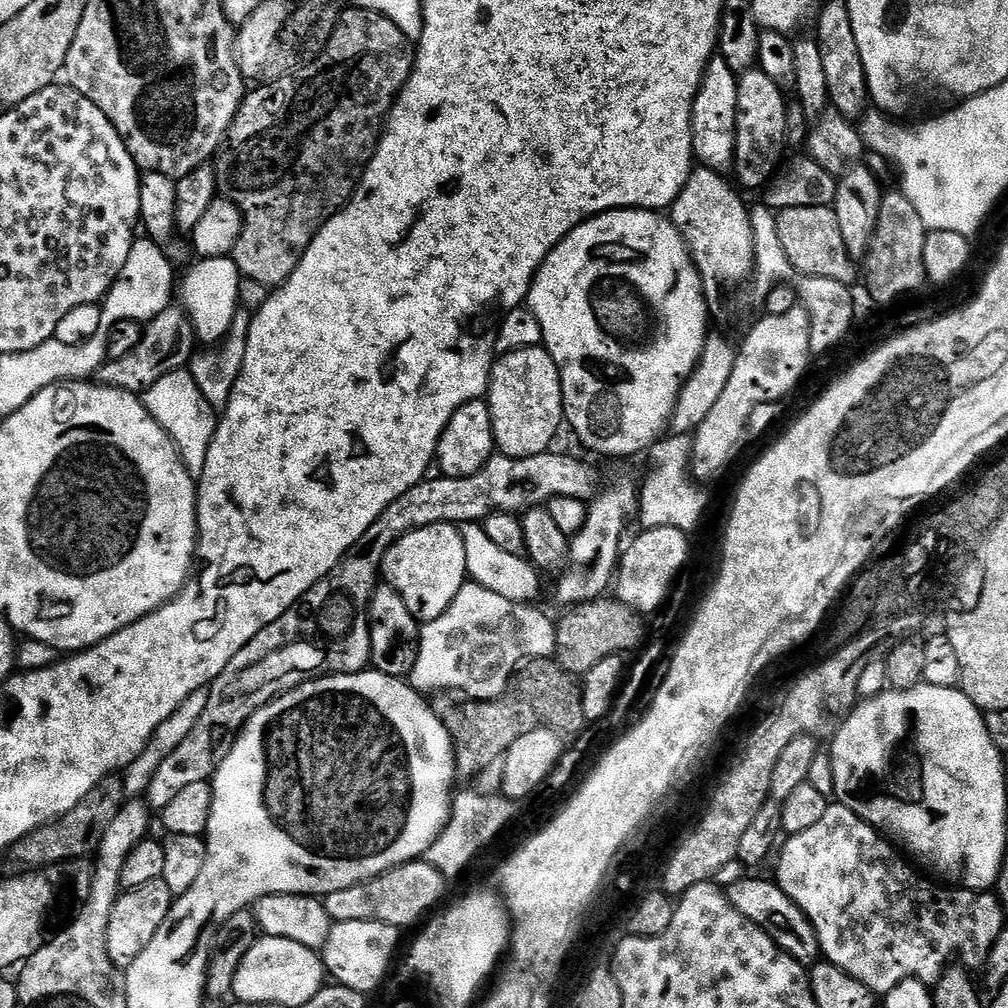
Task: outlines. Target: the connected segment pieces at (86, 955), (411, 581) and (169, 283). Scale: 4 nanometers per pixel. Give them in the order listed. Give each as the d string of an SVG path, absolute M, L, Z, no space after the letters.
M114 818L114 822L110 822L110 826L104 831L103 837L99 841L98 856L104 859L105 868L100 866L95 869L92 890L88 898L83 901L82 906L84 906L84 909L81 910L80 917L69 926L68 932L54 937L45 948L37 947L32 955L23 961L22 967L19 969L19 971L21 970L20 980L17 979L15 981L16 1000L30 1002L30 1000L38 998L40 994L68 992L68 990L82 990L80 994L96 994L98 996L98 992L102 992L102 990L118 987L118 978L116 978L118 967L111 960L109 941L106 937L109 935L110 923L113 920L116 899L122 892L120 867L124 865L124 859L128 857L132 849L132 832L124 832L124 824L128 824L128 820L117 820L117 818Z
M439 523L427 538L417 535L404 552L384 553L382 576L398 595L424 620L434 620L446 612L468 576L466 546L459 529L453 523Z
M150 240L133 241L130 257L123 261L120 276L112 285L102 304L103 317L110 323L134 322L144 324L155 319L164 309L171 307L176 292L178 276L174 274L169 255Z

